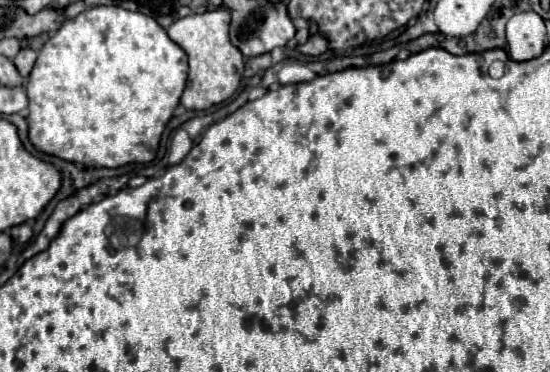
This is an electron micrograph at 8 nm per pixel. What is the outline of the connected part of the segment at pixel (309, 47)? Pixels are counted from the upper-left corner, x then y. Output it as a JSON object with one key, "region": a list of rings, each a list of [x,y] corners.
{"region":[[[315,34],[305,44],[297,46],[295,50],[301,52],[301,54],[305,54],[305,56],[319,56],[319,54],[323,54],[327,50],[327,40],[321,34]]]}

